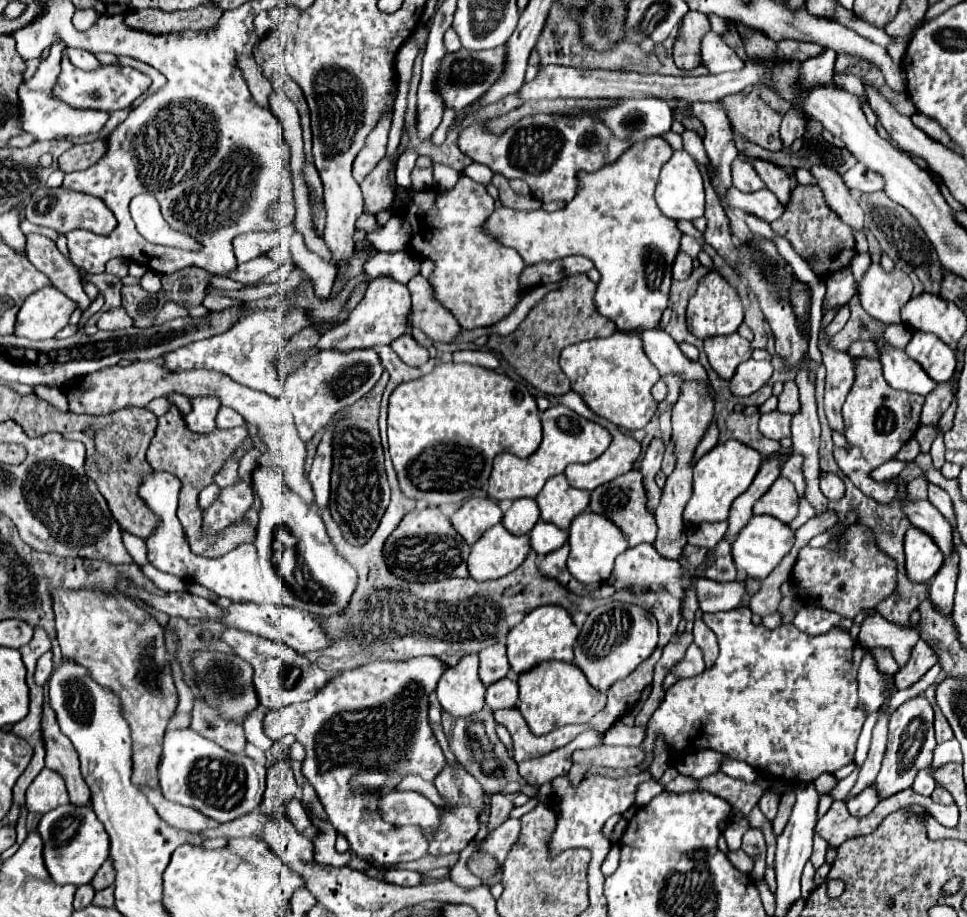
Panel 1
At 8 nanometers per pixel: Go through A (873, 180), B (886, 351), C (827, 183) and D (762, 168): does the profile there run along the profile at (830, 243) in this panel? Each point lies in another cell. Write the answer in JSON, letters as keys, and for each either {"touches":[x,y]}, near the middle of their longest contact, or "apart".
{"A":"apart","B":"apart","C":{"touches":[833,210]},"D":{"touches":[790,195]}}

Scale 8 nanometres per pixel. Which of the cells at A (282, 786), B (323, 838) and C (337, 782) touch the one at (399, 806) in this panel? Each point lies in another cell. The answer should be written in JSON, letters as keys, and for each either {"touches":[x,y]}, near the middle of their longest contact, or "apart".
{"A":"apart","B":"apart","C":{"touches":[401,825]}}

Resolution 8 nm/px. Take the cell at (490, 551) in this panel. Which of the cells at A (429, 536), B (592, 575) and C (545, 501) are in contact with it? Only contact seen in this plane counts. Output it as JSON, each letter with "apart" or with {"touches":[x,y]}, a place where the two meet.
{"A":{"touches":[466,562]},"B":"apart","C":"apart"}

